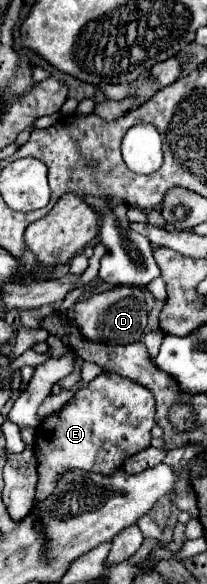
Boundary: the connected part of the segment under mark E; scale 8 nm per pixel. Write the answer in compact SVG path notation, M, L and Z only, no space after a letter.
M102 372L82 388L62 410L42 420L36 434L38 450L38 492L36 502L52 494L56 480L68 468L82 468L100 474L112 474L122 462L148 448L154 422L154 396L148 388L124 380L118 374Z

